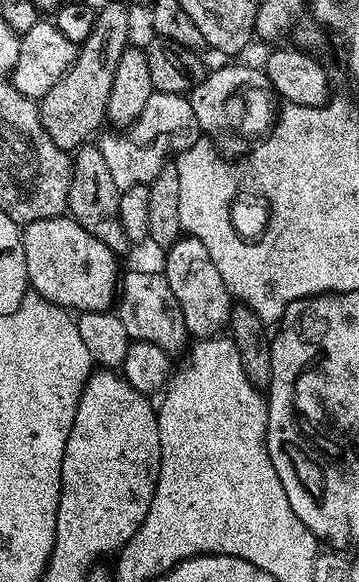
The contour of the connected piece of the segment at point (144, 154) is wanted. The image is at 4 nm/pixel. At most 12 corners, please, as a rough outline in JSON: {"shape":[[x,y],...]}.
{"shape":[[155,91],[102,132],[115,187],[148,185],[203,130],[188,96]]}

